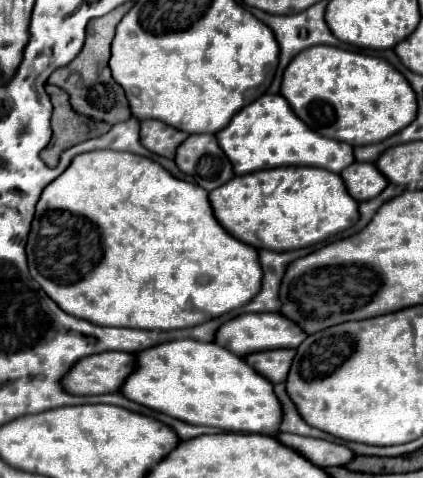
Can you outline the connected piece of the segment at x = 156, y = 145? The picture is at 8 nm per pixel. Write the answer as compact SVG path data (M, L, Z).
M145 119L141 121L141 143L167 159L175 157L175 151L179 147L179 143L183 143L183 139L187 139L187 133L165 125L163 121L155 121L155 119Z

